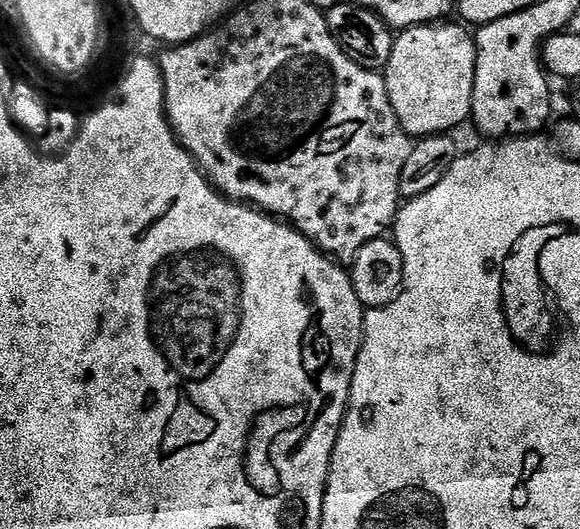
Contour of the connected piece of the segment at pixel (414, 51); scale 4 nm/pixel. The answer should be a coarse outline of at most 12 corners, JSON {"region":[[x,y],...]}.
{"region":[[405,27],[382,74],[409,137],[469,122],[476,40]]}

